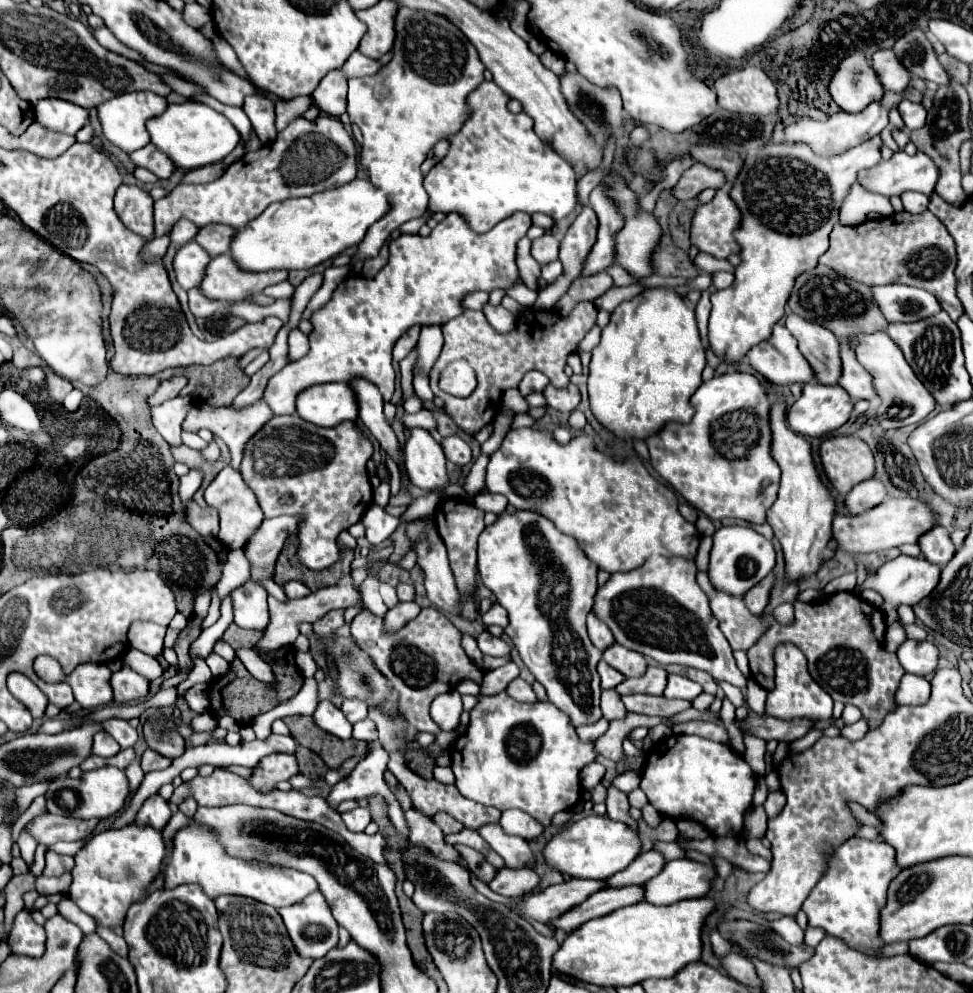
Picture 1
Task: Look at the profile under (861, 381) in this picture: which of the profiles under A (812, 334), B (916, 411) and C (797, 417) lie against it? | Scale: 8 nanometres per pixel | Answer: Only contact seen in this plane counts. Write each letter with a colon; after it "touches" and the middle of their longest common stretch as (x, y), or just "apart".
A: touches (840, 361)
B: touches (864, 367)
C: touches (846, 391)

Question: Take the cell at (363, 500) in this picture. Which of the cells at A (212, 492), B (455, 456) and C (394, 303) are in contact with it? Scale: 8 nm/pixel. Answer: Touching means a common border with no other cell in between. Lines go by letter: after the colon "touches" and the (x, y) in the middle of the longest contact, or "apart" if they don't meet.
A: touches (254, 493)
B: apart
C: touches (285, 414)

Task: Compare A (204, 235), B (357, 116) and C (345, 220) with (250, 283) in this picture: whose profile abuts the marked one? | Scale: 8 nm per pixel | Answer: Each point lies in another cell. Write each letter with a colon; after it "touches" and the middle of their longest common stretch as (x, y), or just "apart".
A: touches (220, 254)
B: apart
C: touches (254, 270)

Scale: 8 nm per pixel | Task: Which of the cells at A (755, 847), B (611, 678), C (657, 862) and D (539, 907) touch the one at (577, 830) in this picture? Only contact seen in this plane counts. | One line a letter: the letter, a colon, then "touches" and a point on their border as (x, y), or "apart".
A: apart
B: apart
C: touches (625, 869)
D: touches (588, 878)

